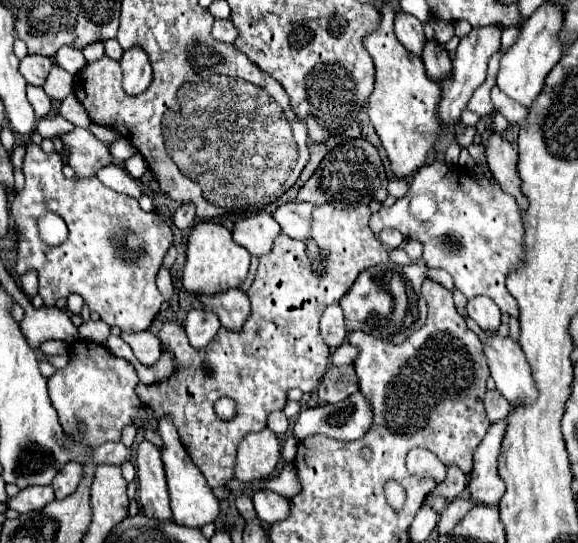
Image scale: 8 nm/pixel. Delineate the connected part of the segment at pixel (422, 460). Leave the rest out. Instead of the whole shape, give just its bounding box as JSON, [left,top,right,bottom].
[407,448,445,480]

